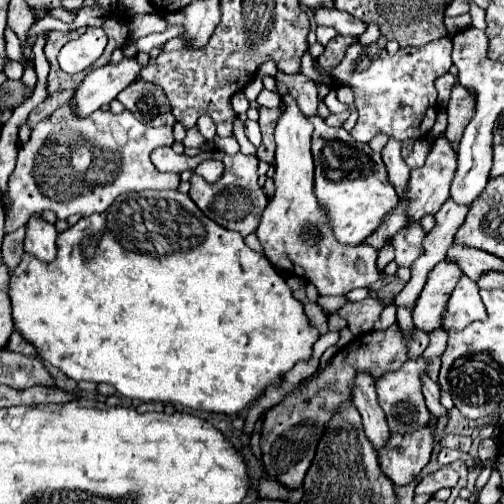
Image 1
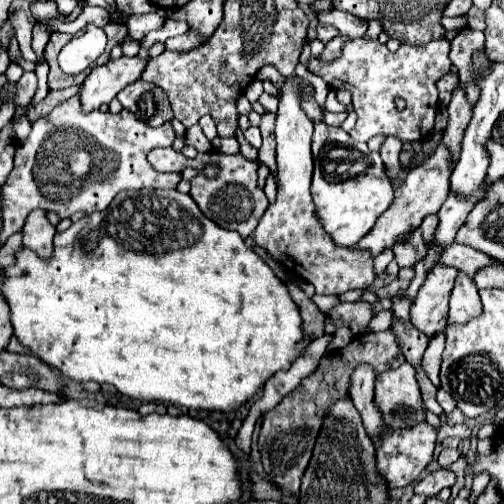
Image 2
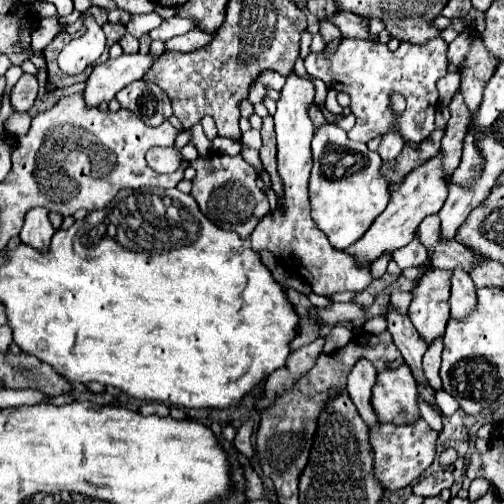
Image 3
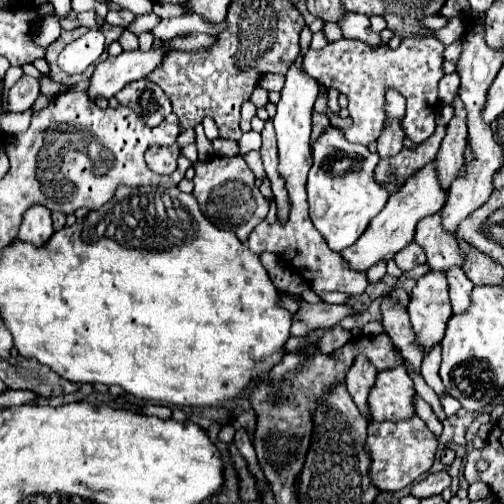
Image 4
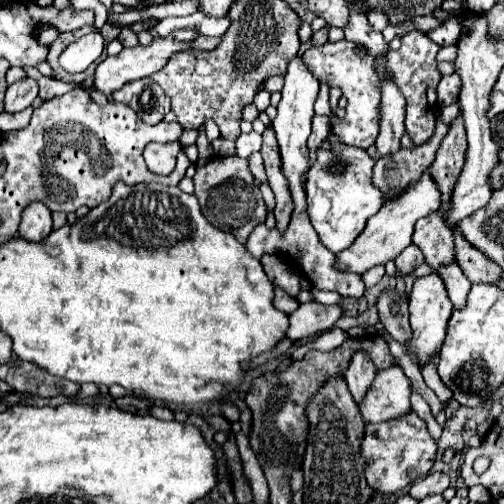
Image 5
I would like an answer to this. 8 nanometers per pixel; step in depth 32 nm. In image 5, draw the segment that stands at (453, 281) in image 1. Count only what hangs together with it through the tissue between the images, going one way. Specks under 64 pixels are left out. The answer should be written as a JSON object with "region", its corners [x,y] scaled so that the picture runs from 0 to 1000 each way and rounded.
{"region":[[[857,540],[841,552],[825,552],[821,560],[821,591],[813,579],[813,647],[817,647],[817,675],[810,679],[813,694],[829,702],[833,722],[841,722],[861,698],[869,698],[877,690],[881,679],[881,659],[885,659],[885,643],[893,635],[897,623],[897,599],[889,595],[889,579],[881,567],[881,556]]]}

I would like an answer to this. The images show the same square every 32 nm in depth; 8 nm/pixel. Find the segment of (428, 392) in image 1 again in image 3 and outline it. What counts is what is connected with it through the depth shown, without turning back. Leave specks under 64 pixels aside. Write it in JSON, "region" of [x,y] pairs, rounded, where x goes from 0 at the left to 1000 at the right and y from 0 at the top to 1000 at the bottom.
{"region":[[[778,607],[766,619],[770,627],[770,651],[782,663],[778,671],[786,675],[786,687],[794,690],[806,722],[817,730],[821,750],[843,766],[851,766],[837,734],[837,706],[845,698],[845,675],[837,675],[837,667],[829,667],[825,651],[817,647],[817,639],[810,635],[810,627],[794,627]]]}

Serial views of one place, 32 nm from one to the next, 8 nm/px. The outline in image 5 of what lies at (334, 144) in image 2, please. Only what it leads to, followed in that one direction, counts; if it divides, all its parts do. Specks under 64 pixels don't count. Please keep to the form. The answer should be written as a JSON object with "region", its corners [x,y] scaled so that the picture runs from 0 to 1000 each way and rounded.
{"region":[[[655,262],[639,286],[627,298],[627,321],[619,325],[619,333],[611,337],[611,357],[607,357],[607,385],[611,385],[611,429],[615,440],[623,448],[623,456],[631,460],[635,476],[643,480],[643,488],[655,492],[655,500],[675,500],[683,492],[690,492],[698,484],[698,476],[706,476],[706,468],[714,468],[714,460],[722,456],[726,440],[734,429],[742,429],[766,401],[766,389],[754,373],[746,373],[738,365],[738,333],[746,325],[746,310],[734,310],[722,294],[710,290],[694,290],[683,286],[667,262]]]}

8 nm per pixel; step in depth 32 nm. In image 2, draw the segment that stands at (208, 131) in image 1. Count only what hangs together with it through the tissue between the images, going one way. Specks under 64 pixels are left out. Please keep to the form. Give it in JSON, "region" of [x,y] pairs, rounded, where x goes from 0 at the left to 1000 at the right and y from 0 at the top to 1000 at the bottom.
{"region":[[[401,230],[393,246],[397,246],[397,254],[401,254],[401,262],[405,262],[405,270],[413,278],[425,278],[429,274],[429,246],[425,246],[425,238],[417,230]]]}

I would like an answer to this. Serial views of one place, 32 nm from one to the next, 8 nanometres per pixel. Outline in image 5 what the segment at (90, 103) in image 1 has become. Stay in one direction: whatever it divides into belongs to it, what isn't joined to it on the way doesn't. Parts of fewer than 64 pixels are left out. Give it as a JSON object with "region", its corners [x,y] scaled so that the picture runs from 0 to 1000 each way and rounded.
{"region":[[[353,60],[345,63],[341,71],[329,71],[329,75],[306,75],[306,83],[286,95],[286,91],[270,91],[270,95],[246,95],[234,111],[214,111],[206,123],[198,123],[190,131],[190,143],[187,143],[187,167],[183,175],[202,183],[206,190],[222,190],[234,175],[242,175],[246,167],[262,163],[262,159],[274,159],[274,155],[290,155],[298,151],[302,143],[313,143],[329,123],[333,123],[333,111],[341,111],[341,103],[357,103],[357,99],[369,99],[373,87],[393,71],[389,60]]]}

